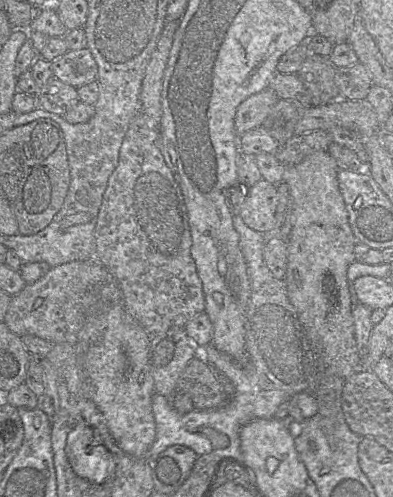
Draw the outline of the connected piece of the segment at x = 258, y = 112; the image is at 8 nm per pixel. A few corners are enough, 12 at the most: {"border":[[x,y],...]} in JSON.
{"border":[[267,88],[243,101],[235,115],[241,137],[262,126],[279,100]]}

